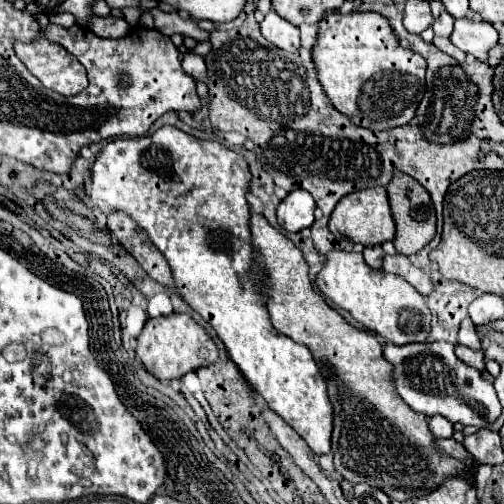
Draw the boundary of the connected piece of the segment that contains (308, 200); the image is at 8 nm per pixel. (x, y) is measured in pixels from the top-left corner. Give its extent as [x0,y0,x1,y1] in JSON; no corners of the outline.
[276,189,316,233]

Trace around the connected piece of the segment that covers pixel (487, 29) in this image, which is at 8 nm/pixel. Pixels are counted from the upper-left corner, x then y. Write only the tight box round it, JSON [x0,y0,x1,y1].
[452,19,498,61]

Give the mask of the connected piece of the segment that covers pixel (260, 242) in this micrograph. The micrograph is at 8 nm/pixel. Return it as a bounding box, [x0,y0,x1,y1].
[252,213,478,499]

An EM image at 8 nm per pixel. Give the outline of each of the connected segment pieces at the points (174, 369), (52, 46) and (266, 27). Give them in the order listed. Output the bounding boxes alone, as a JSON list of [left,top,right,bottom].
[[136,313,218,379],[16,39,88,95],[260,11,300,51]]

